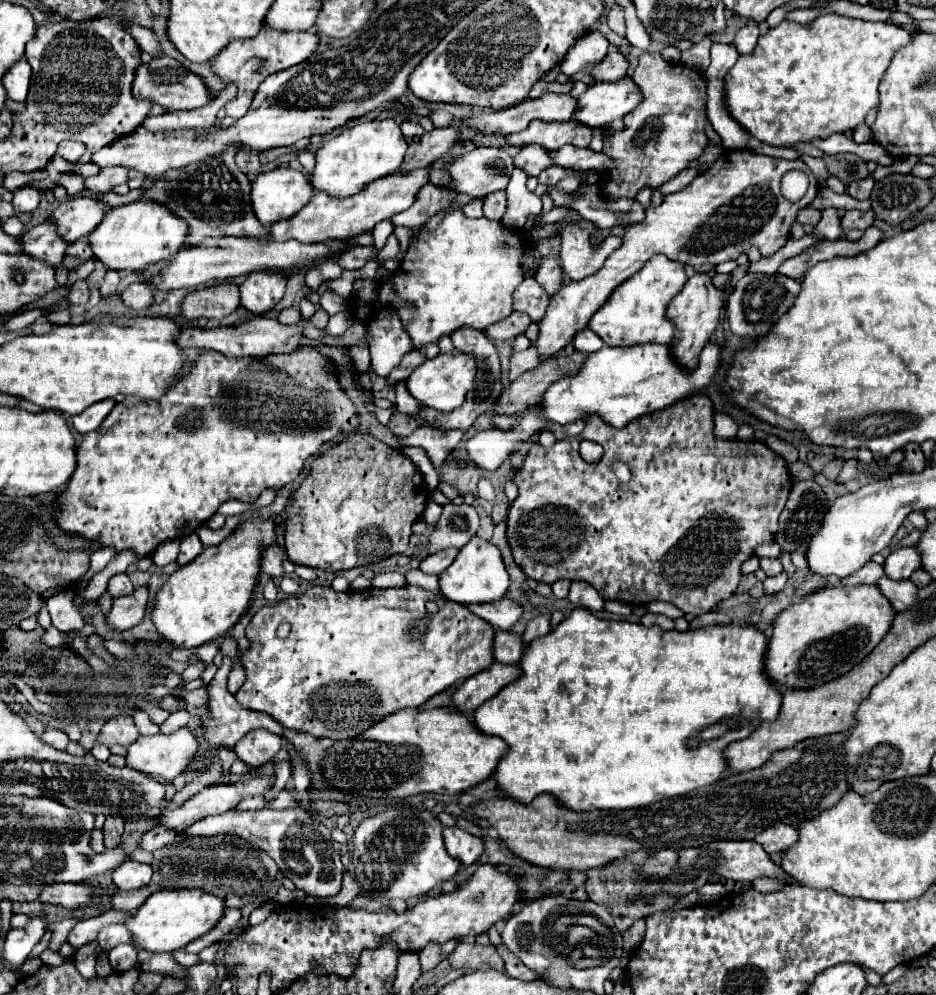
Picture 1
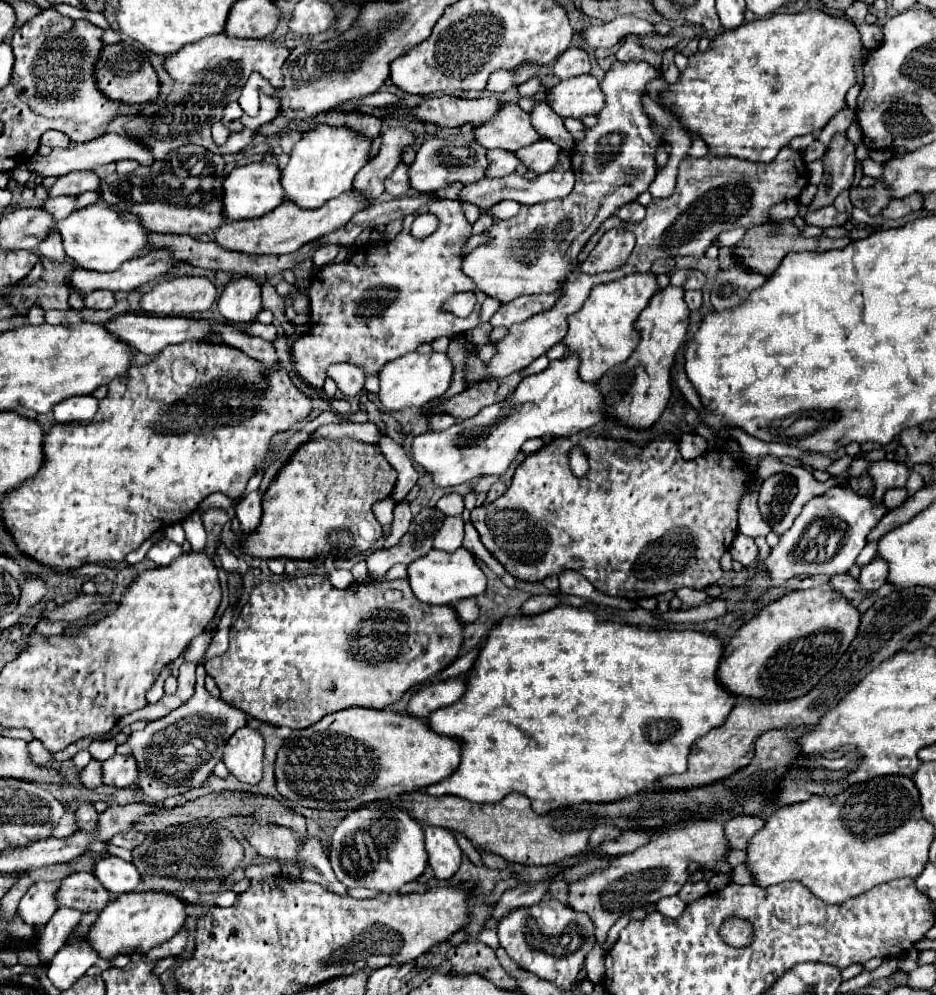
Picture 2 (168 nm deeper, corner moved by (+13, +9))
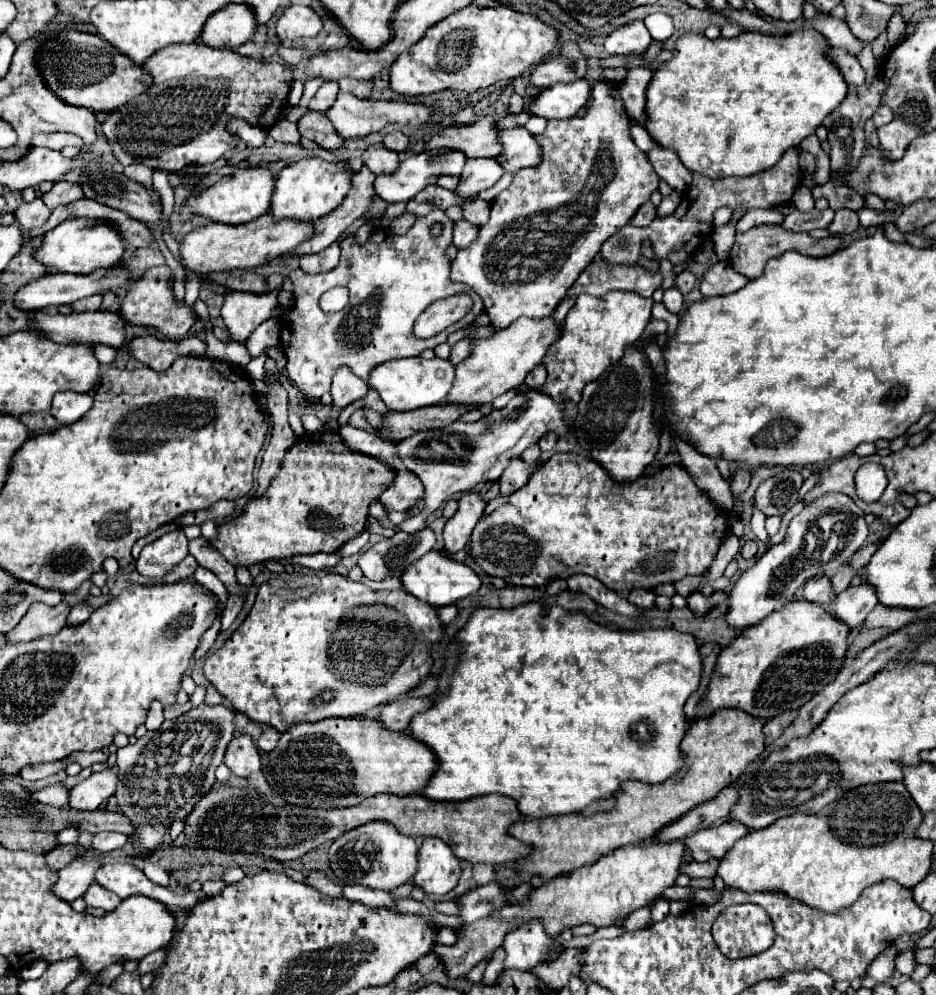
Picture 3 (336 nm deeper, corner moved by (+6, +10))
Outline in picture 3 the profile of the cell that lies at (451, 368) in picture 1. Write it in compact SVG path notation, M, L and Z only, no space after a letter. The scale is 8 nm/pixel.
M406 357L386 361L386 365L378 365L374 373L370 373L368 385L378 389L382 401L390 411L412 411L428 405L438 405L448 397L450 385L454 381L454 365L448 359L422 359L422 357Z

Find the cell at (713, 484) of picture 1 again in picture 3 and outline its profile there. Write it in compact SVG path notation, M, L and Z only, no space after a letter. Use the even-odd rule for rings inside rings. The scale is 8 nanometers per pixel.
M556 453L534 469L528 483L510 497L498 497L488 503L490 509L480 517L472 531L470 555L492 577L502 577L508 585L544 587L552 579L566 575L590 575L628 597L632 589L654 589L662 583L676 583L684 577L706 575L722 541L730 533L730 519L724 509L694 483L694 477L682 465L666 465L652 475L640 475L634 481L616 481L594 459L576 453ZM560 561L566 569L560 567Z

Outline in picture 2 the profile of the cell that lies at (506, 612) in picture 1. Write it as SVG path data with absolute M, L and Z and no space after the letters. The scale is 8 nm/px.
M465 598L463 602L455 602L453 610L461 622L475 622L475 618L479 618L479 608L473 598Z

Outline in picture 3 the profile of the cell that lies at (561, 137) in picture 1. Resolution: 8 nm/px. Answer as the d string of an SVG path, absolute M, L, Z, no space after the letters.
M486 115L472 125L448 127L436 133L424 149L458 149L464 151L468 157L496 157L498 153L502 153L498 133L500 129L496 127L496 121Z

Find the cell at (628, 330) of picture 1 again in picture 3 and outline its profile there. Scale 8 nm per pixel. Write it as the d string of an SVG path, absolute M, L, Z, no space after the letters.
M614 291L606 293L604 297L580 295L564 319L562 337L544 357L548 381L542 391L550 393L552 397L570 397L578 403L584 385L600 377L608 365L618 361L624 355L626 345L640 339L652 319L652 305L654 299L646 299L634 291Z

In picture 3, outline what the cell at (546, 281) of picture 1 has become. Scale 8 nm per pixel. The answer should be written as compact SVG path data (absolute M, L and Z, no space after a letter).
M598 81L594 83L594 103L588 109L588 113L584 117L570 117L570 119L550 119L548 127L544 133L536 135L538 141L542 141L542 165L538 165L536 169L522 169L516 173L512 185L502 191L494 201L492 201L492 213L490 213L490 221L486 225L480 227L480 237L468 247L468 249L460 249L456 259L452 261L452 281L462 281L468 287L472 287L474 291L480 293L482 301L484 301L484 311L490 317L492 327L496 329L504 329L508 327L512 321L516 321L518 317L532 317L532 319L542 319L554 313L556 305L564 299L568 287L576 281L576 277L580 275L582 269L586 269L586 265L590 265L590 261L598 255L602 243L614 235L620 227L624 227L630 217L638 211L640 205L644 205L650 195L658 189L658 175L652 167L652 163L648 161L648 155L644 151L640 151L630 135L630 117L626 113L622 95L620 95L622 83L612 83L612 81Z

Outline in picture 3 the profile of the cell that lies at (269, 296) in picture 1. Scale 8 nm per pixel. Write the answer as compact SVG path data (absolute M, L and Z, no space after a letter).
M228 291L222 305L222 319L232 331L234 341L244 341L248 335L276 311L276 293Z

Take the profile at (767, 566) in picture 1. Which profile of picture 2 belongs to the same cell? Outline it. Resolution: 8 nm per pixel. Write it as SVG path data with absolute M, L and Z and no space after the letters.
M737 534L735 542L729 548L729 554L733 556L733 560L741 562L747 568L757 560L757 546L755 546L753 538L749 538L745 534Z

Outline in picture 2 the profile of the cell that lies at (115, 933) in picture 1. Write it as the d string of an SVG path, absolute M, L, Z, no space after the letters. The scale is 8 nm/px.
M59 908L57 914L51 918L51 922L41 930L41 936L35 944L39 952L39 962L49 964L57 950L67 942L69 934L79 926L81 912L71 908Z

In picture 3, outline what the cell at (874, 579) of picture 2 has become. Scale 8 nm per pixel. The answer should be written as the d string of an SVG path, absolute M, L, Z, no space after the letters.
M860 583L858 587L848 587L846 591L842 591L834 605L828 607L828 611L834 617L840 617L842 621L846 621L850 627L858 627L864 623L866 615L878 605L878 597L876 597L876 587L870 583Z

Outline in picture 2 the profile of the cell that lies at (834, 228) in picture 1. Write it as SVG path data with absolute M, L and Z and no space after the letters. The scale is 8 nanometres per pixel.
M839 132L831 138L825 154L823 154L823 178L819 184L819 192L809 206L809 210L823 208L833 204L833 200L843 192L849 190L855 176L855 144L847 140L845 132Z

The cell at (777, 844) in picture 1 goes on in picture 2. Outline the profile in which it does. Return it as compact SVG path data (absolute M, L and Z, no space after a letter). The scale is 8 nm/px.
M743 816L743 818L731 818L731 822L725 822L723 832L727 838L727 846L731 850L745 850L749 838L763 828L763 820L757 816Z

